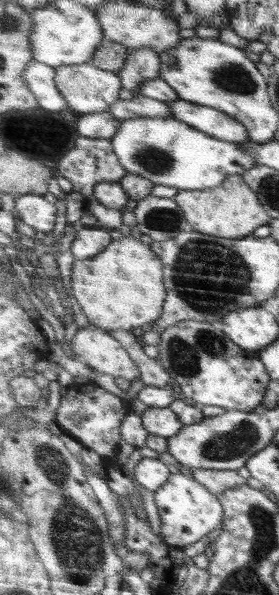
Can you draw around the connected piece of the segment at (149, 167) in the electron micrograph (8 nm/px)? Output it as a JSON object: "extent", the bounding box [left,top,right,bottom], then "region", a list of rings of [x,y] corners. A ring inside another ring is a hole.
{"extent":[112,117,260,191],"region":[[[138,117],[122,121],[120,132],[112,143],[130,174],[179,191],[216,188],[228,177],[244,176],[248,170],[260,165],[255,154],[249,148],[242,148],[242,144],[216,138],[174,117]]]}

